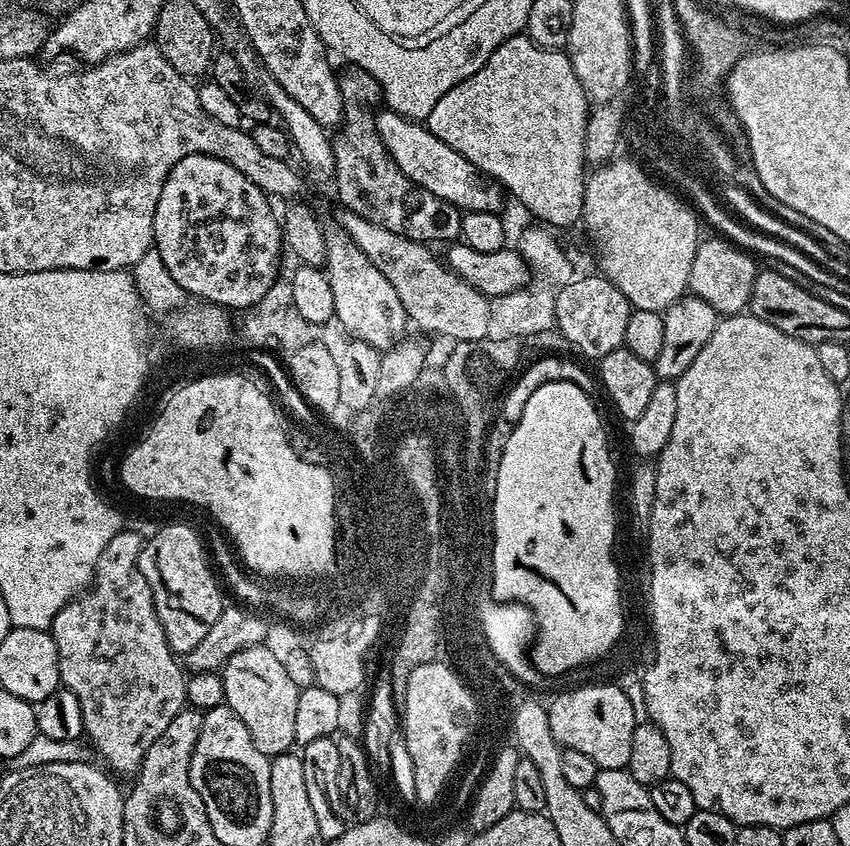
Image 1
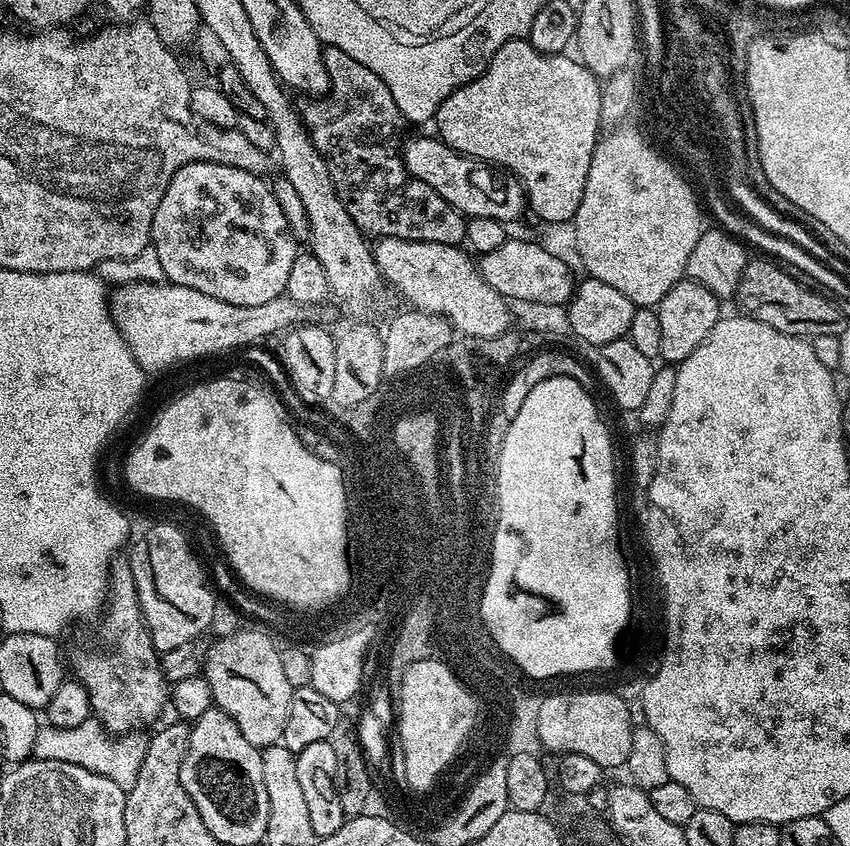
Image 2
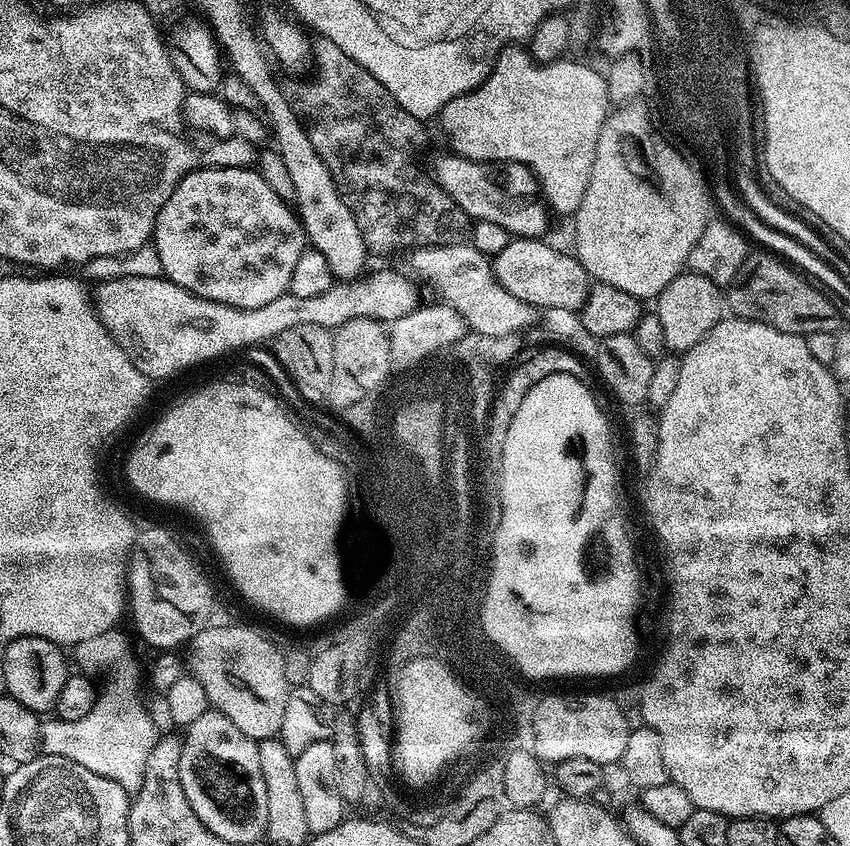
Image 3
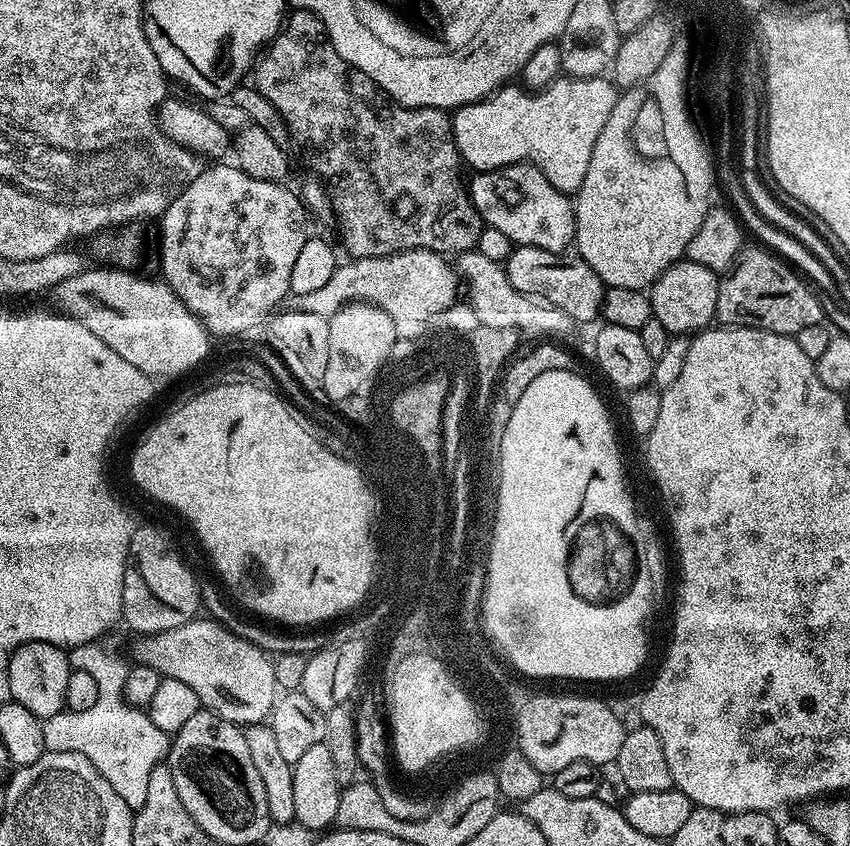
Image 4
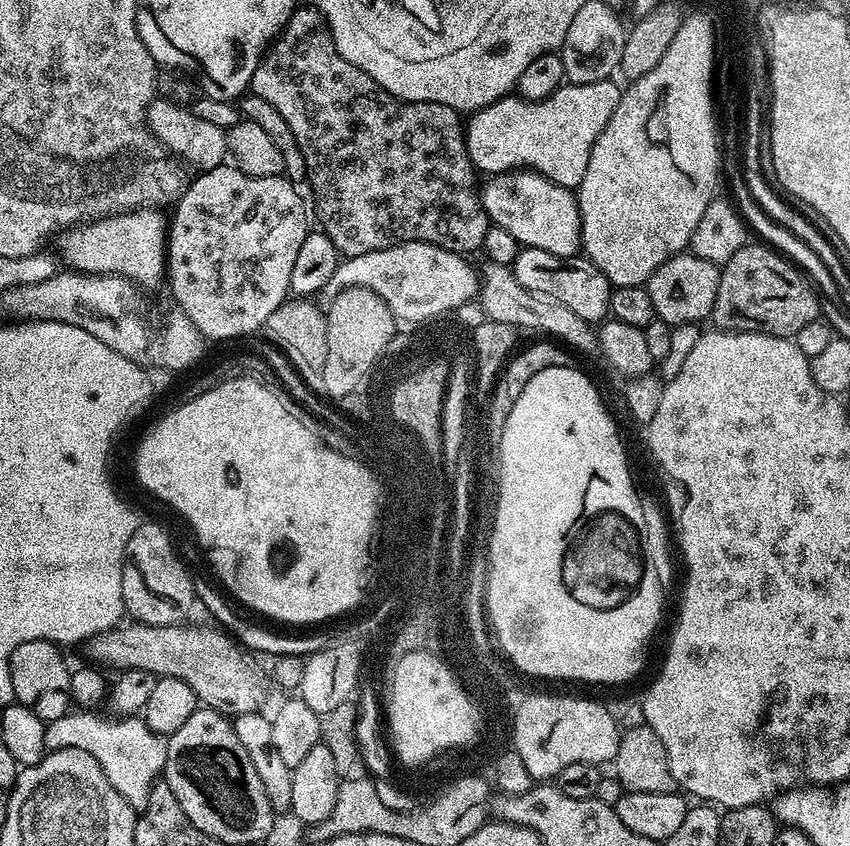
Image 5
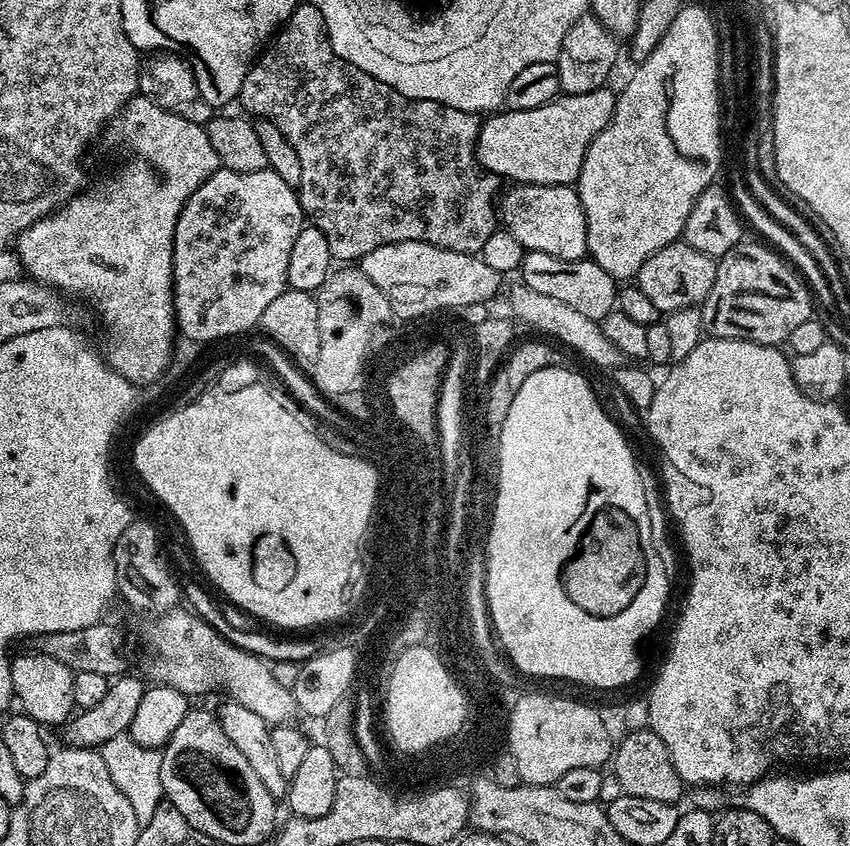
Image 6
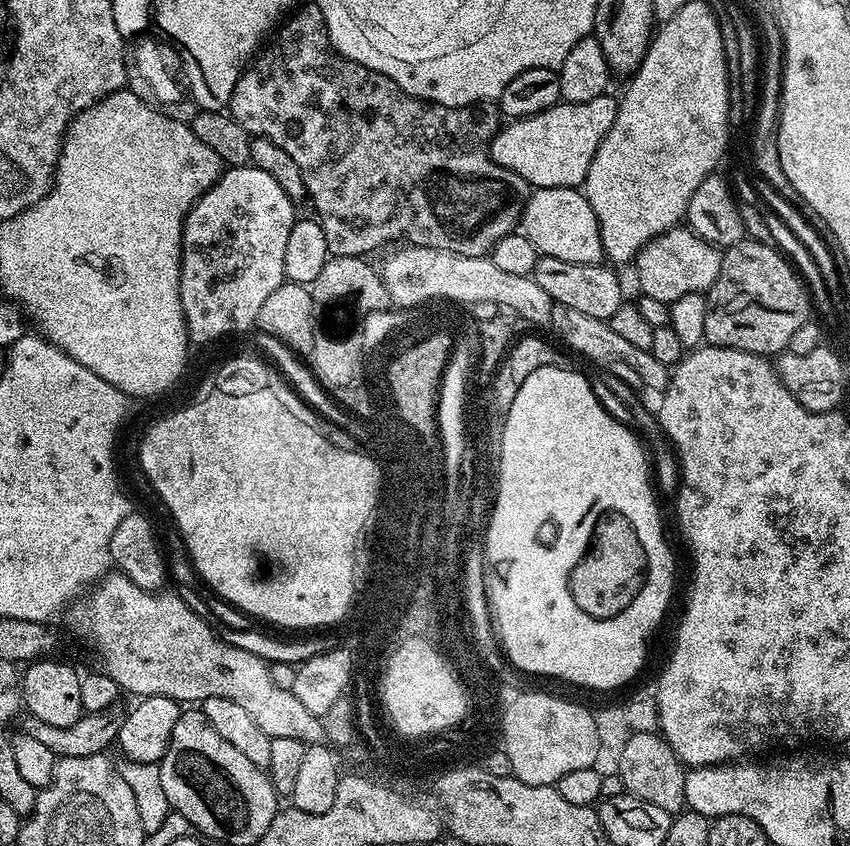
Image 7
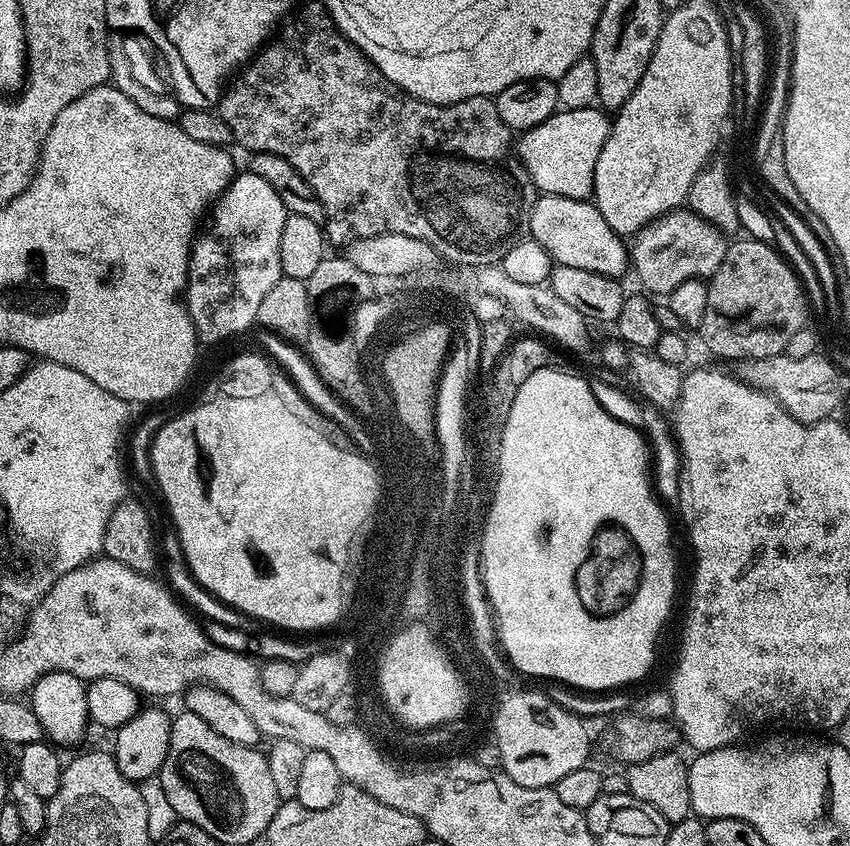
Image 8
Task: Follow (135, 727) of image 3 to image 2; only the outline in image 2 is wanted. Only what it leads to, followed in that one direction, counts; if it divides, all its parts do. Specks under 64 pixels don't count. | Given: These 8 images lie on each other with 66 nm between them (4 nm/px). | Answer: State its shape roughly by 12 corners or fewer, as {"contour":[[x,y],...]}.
{"contour":[[94,718],[44,724],[32,756],[77,764],[127,790],[147,739],[112,735]]}

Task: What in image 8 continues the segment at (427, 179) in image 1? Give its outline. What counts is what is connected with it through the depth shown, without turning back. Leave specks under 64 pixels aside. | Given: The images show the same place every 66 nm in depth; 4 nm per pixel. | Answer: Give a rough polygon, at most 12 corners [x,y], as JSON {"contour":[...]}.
{"contour":[[537,195],[531,239],[617,278],[630,248],[591,199]]}

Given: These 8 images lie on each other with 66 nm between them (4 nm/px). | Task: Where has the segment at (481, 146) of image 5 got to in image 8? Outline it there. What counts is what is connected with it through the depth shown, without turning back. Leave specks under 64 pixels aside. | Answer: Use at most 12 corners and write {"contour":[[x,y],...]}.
{"contour":[[558,110],[514,152],[541,193],[587,200],[612,129]]}

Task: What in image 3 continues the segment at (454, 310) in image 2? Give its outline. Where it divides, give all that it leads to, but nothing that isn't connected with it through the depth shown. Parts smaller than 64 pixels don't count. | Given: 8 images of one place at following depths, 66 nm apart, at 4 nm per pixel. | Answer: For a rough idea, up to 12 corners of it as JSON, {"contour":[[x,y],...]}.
{"contour":[[471,244],[417,247],[412,264],[471,331],[523,333],[532,304]]}

